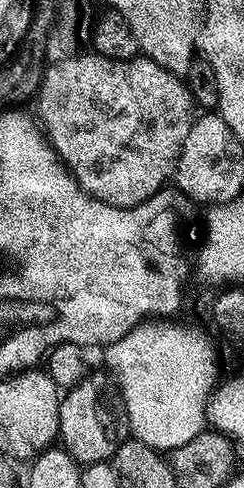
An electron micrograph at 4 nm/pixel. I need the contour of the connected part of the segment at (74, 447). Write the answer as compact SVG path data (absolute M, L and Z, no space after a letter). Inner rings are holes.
M105 370L87 374L61 396L58 404L58 439L61 446L74 458L79 465L104 463L113 460L120 442L118 430L124 427L124 408L122 393L118 389L115 376Z

